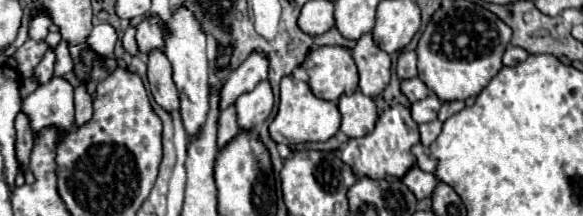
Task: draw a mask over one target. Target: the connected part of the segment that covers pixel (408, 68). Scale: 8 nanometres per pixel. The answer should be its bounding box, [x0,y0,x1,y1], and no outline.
[397,52,417,80]

